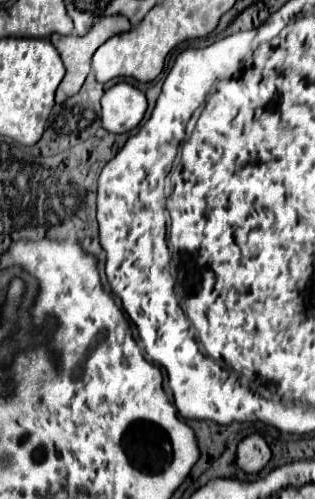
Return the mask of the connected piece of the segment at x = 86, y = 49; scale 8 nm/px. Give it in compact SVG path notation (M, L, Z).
M109 16L109 18L101 18L97 24L93 24L91 30L89 30L85 36L75 36L75 34L61 36L61 34L53 34L53 36L49 38L49 40L53 42L53 46L57 48L57 52L61 54L63 64L65 64L65 70L67 70L63 82L61 82L59 88L57 88L57 98L55 98L57 104L63 104L67 98L75 96L75 94L81 90L81 86L83 86L83 82L85 82L85 78L87 78L89 70L91 70L91 56L95 54L95 50L97 50L103 42L107 42L111 36L121 34L121 32L127 32L129 28L131 28L131 24L129 24L129 20L127 20L125 16Z

